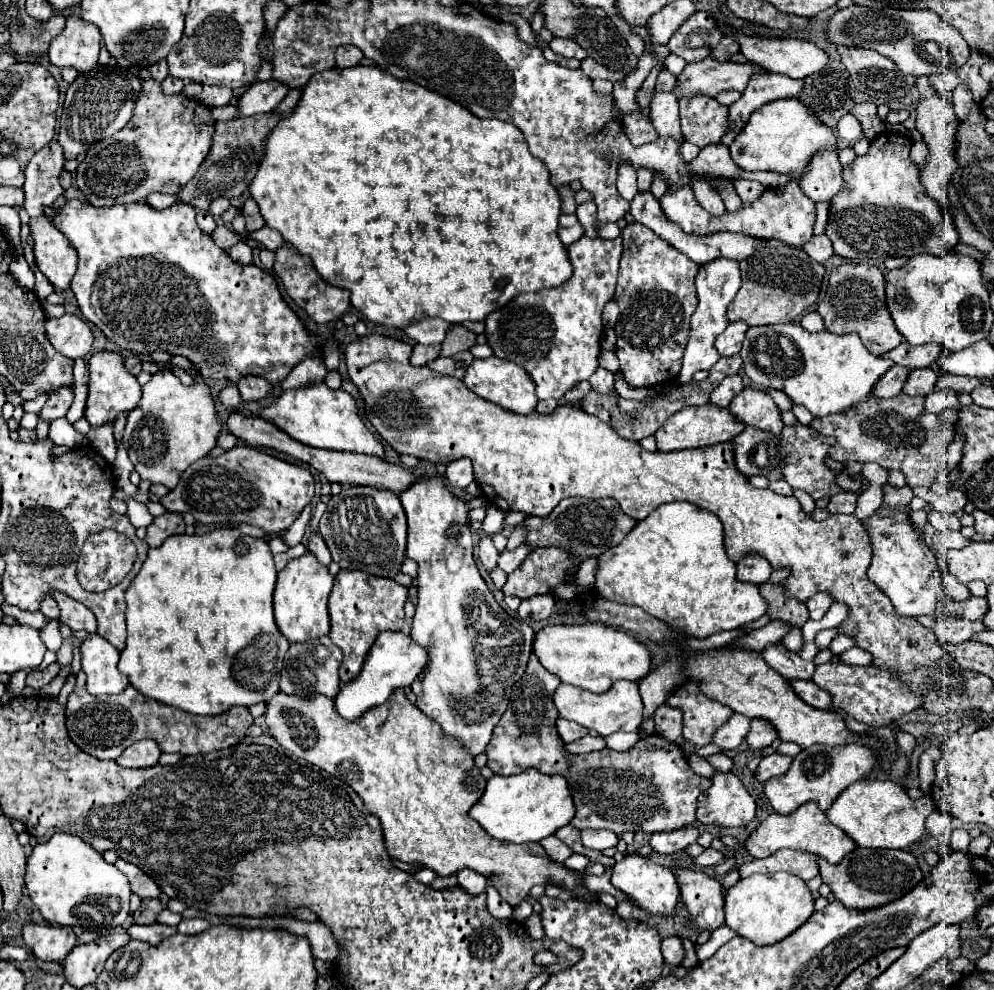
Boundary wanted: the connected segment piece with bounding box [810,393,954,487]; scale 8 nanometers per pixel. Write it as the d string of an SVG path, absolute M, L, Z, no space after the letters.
M896 395L892 399L866 399L844 413L814 417L810 423L820 435L834 437L836 443L830 447L830 457L840 463L880 463L886 469L896 469L906 475L908 487L924 485L930 487L936 475L942 471L946 461L946 449L954 439L954 429L946 431L946 423L924 411L924 397Z

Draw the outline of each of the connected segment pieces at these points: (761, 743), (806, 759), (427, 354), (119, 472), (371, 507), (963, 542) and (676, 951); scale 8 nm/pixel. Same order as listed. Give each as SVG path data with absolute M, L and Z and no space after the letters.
M752 719L750 725L752 727L750 727L750 733L748 733L746 741L750 743L752 749L768 747L776 739L776 733L772 731L772 725L770 723L764 723L764 719Z
M854 743L848 747L816 745L816 747L800 751L794 757L792 767L784 775L768 779L764 783L764 795L770 801L770 805L774 807L774 811L780 815L794 813L802 803L806 803L810 799L816 801L822 811L826 811L850 783L862 781L864 777L868 777L872 773L874 767L876 767L876 757L872 751L868 751L868 747L854 745Z
M414 345L412 349L412 357L410 363L412 365L426 365L428 361L436 359L440 355L440 345Z
M122 445L118 447L118 455L116 455L116 459L114 459L114 469L116 469L116 479L118 479L118 483L122 485L124 493L128 493L128 497L130 497L132 493L136 493L136 487L134 487L134 485L130 483L130 479L128 479L128 475L134 471L134 467L132 467L132 461L128 459L128 455L126 455L126 451L124 451Z
M342 487L342 491L330 495L326 503L326 511L320 519L320 535L332 553L332 561L342 569L358 569L376 577L394 577L406 557L406 515L400 499L390 491Z
M946 531L946 533L938 533L936 537L940 543L940 549L962 549L972 541L972 539L966 539L960 531Z
M666 937L666 939L662 941L662 955L664 955L664 961L666 961L666 963L680 965L680 961L682 961L682 957L684 957L680 939L678 939L678 937Z

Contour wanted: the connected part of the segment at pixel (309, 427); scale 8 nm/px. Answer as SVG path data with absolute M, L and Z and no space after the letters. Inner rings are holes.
M316 383L306 389L292 389L284 391L270 407L264 409L262 419L272 421L292 439L318 447L318 449L332 449L332 451L348 451L348 453L364 453L384 459L382 443L366 429L358 415L356 401L346 391L332 391L322 383Z

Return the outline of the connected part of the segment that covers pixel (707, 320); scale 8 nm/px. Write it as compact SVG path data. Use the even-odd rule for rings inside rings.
M718 257L710 263L700 265L698 275L696 275L696 293L698 293L698 307L692 313L690 319L690 337L684 349L684 363L678 375L680 383L688 383L692 381L692 375L700 369L710 369L718 359L718 351L714 349L714 339L726 329L728 325L728 317L726 317L726 307L728 303L732 303L734 295L738 293L742 281L740 281L740 269L738 269L738 261L734 259L726 259L726 257Z

